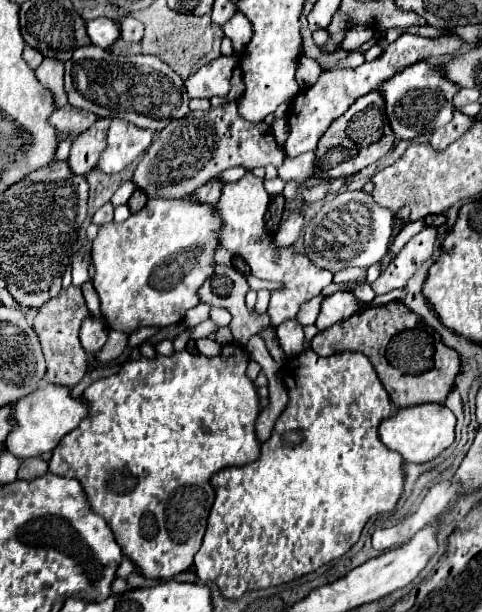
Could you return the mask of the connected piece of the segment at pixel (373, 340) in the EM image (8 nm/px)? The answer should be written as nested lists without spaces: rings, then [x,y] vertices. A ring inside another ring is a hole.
[[[400,300],[388,302],[380,308],[366,308],[364,312],[318,332],[312,340],[312,350],[320,356],[340,354],[344,350],[368,356],[394,406],[398,408],[408,408],[414,404],[420,406],[428,402],[444,404],[446,396],[454,388],[456,376],[462,370],[460,354],[444,346],[440,334],[426,326]]]

